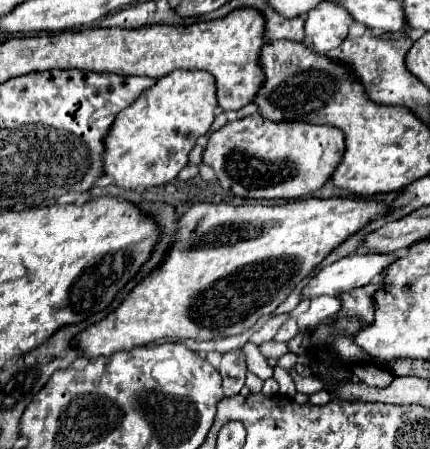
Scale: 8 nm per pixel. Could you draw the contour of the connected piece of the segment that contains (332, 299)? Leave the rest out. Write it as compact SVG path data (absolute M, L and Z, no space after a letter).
M320 296L310 300L310 308L296 318L300 332L312 332L320 322L330 316L336 316L342 310L342 302L338 296Z

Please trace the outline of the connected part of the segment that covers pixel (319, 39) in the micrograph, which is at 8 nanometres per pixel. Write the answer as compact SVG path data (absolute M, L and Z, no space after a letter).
M320 2L320 6L306 14L306 44L310 44L316 54L326 54L342 44L350 24L352 18L348 18L348 12L342 6Z

